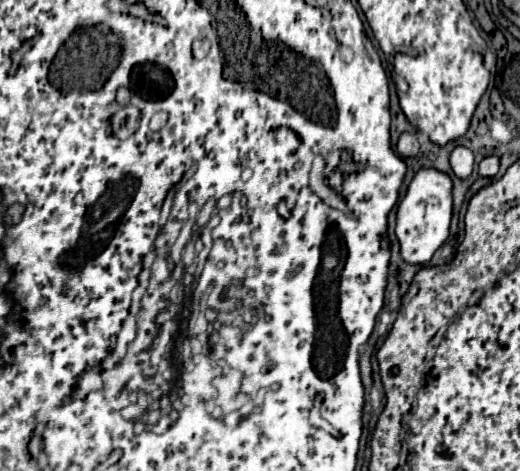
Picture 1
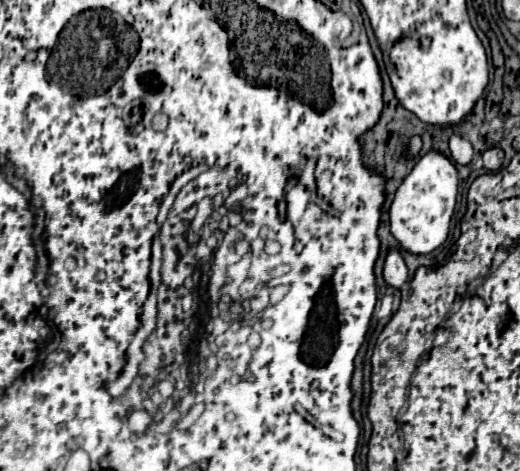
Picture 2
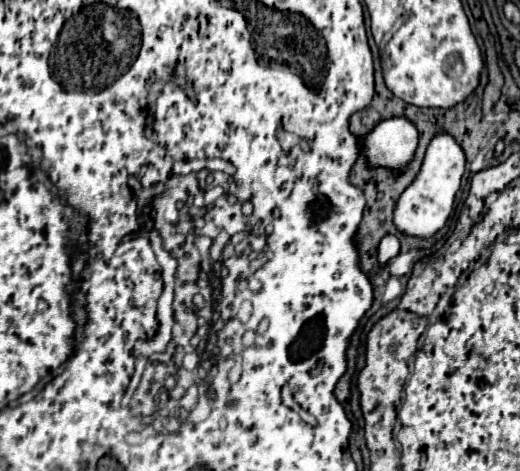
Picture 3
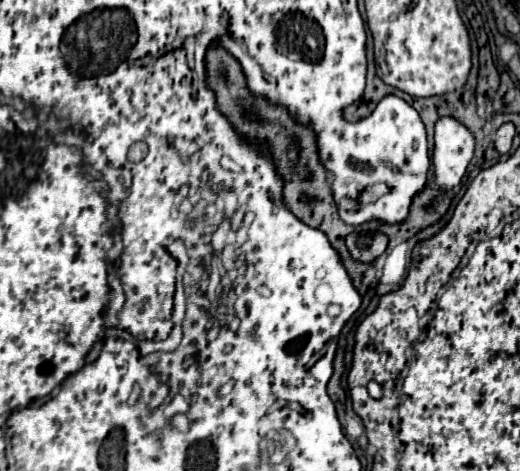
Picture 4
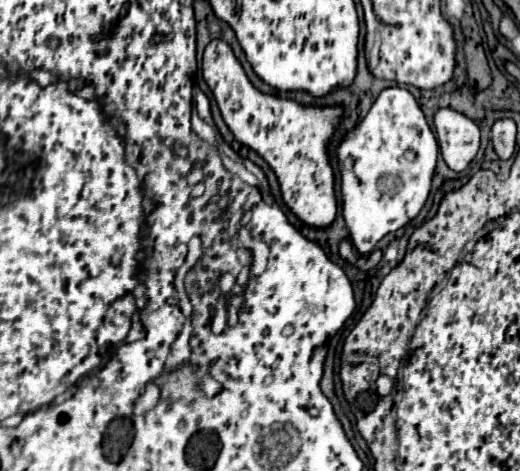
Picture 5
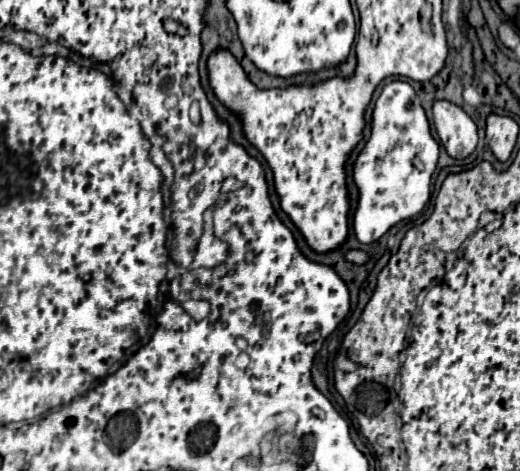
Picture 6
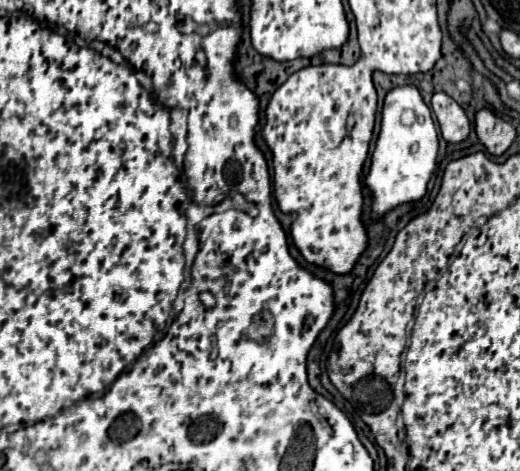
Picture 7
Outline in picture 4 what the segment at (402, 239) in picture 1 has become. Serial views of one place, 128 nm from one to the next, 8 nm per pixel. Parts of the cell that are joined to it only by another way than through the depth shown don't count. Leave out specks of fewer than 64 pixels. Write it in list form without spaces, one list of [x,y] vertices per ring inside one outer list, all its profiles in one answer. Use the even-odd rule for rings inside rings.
[[[440,118],[434,132],[432,168],[440,192],[460,184],[474,156],[474,136],[454,118]]]

